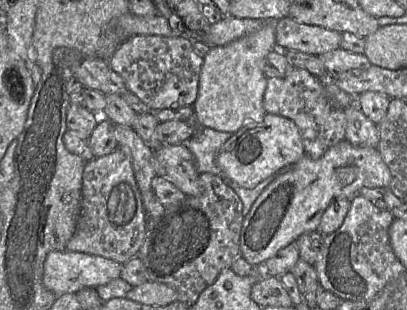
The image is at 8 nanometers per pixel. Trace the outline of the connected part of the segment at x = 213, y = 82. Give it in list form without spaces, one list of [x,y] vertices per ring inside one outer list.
[[[267,21],[259,31],[212,47],[204,56],[198,96],[193,104],[197,121],[202,126],[233,134],[248,124],[257,124],[264,119],[263,98],[267,77],[263,67],[265,57],[274,51],[276,45],[275,22]]]

